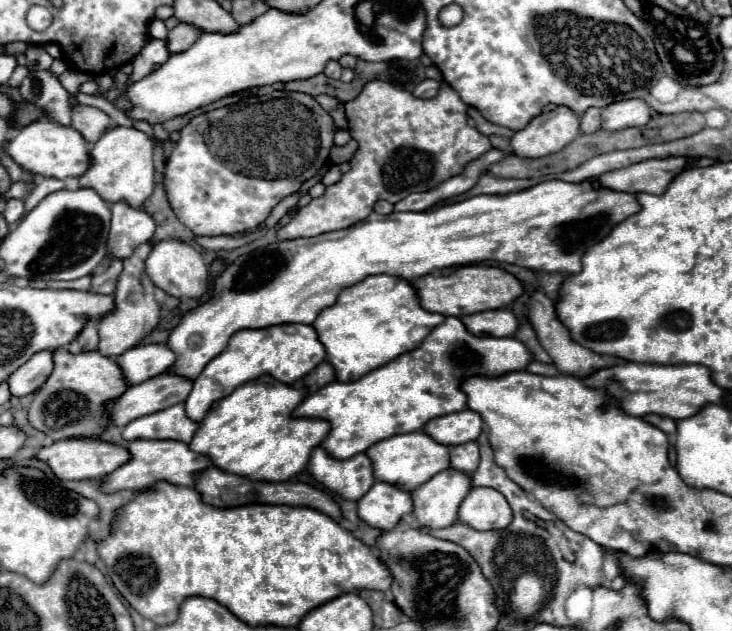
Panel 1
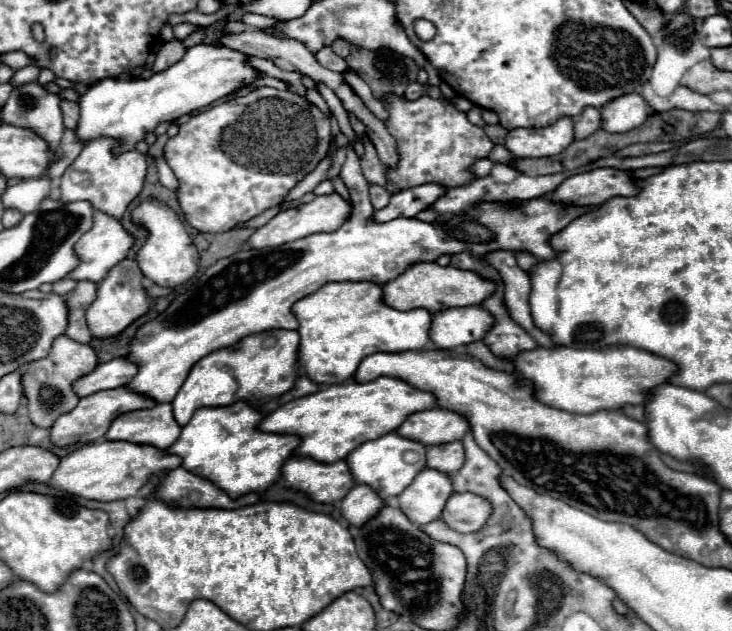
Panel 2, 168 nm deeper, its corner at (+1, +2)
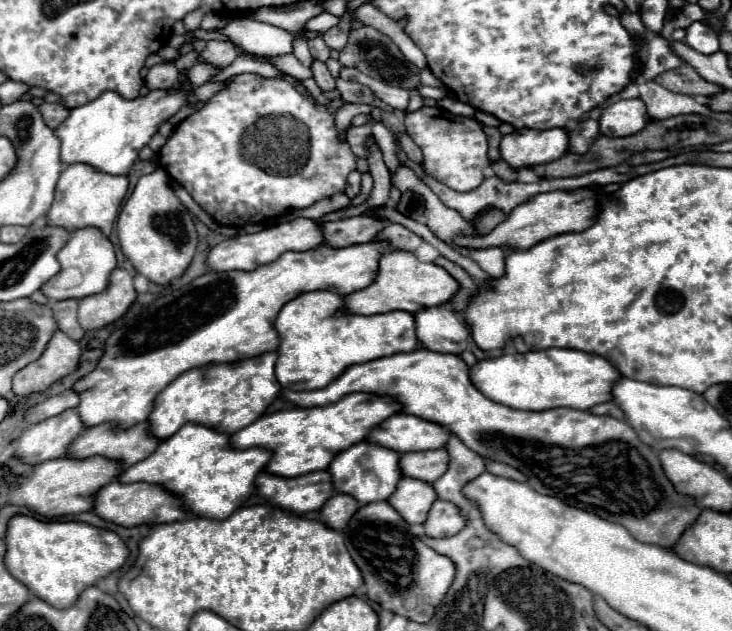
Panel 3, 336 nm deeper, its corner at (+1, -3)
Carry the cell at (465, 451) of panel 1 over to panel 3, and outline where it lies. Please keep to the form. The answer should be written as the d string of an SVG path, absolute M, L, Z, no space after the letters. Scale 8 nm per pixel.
M445 449L421 451L421 453L403 453L399 457L399 469L405 477L433 483L447 469L447 461L449 459L447 459Z

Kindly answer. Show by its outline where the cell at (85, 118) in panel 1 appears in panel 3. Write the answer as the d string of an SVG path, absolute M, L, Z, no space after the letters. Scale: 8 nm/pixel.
M43 103L43 105L39 105L39 111L41 111L41 115L43 115L43 121L45 121L47 127L51 127L51 129L59 127L59 125L65 121L65 117L69 115L69 109L65 109L65 107L59 105L59 103Z

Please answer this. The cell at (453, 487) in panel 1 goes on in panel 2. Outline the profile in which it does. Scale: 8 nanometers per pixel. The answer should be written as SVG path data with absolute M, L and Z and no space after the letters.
M425 468L415 476L411 486L397 496L397 504L411 522L423 526L439 518L451 494L451 478L439 474L439 470Z

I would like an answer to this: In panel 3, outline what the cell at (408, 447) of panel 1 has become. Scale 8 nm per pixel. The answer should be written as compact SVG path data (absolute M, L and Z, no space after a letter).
M361 441L339 455L329 463L327 471L331 473L331 479L335 483L337 493L351 495L359 505L367 505L373 501L385 501L393 491L397 481L403 477L399 471L399 453L385 449L381 445L373 445L367 441Z

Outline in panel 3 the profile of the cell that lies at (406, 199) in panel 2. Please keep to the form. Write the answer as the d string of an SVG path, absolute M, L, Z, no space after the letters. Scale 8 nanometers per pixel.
M367 215L331 221L323 225L323 239L329 247L349 247L357 243L369 243L387 223L379 219L371 219Z

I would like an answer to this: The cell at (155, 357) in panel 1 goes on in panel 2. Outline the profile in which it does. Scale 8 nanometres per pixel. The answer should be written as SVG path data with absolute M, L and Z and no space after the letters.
M113 358L109 362L99 364L91 374L79 378L73 388L79 396L89 396L99 390L109 390L109 388L119 388L131 382L131 378L137 374L139 366L131 362L129 358Z

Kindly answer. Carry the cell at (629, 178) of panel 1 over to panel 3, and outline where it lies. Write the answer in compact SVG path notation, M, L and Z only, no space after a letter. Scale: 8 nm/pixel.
M577 189L577 191L551 191L551 193L541 193L531 197L527 203L521 203L507 215L503 223L499 223L491 233L487 235L457 235L453 243L463 249L489 249L489 247L499 247L499 249L529 249L537 245L543 239L561 235L561 233L579 233L585 231L597 217L597 189Z

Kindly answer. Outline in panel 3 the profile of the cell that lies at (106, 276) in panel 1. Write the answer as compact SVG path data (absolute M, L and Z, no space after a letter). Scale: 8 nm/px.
M65 299L65 301L51 303L51 311L57 321L57 327L75 341L79 341L85 335L85 331L79 327L79 321L77 321L77 303L79 303L77 299Z

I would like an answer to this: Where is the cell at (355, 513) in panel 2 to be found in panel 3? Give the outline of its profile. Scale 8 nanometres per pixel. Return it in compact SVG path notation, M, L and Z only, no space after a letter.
M335 493L335 495L333 495L331 499L327 499L327 503L319 509L319 519L321 519L321 523L325 523L327 527L331 527L331 529L335 529L335 531L341 531L341 529L349 523L351 515L353 515L357 509L359 509L359 505L357 505L355 499L351 499L349 495L339 495L339 493Z

